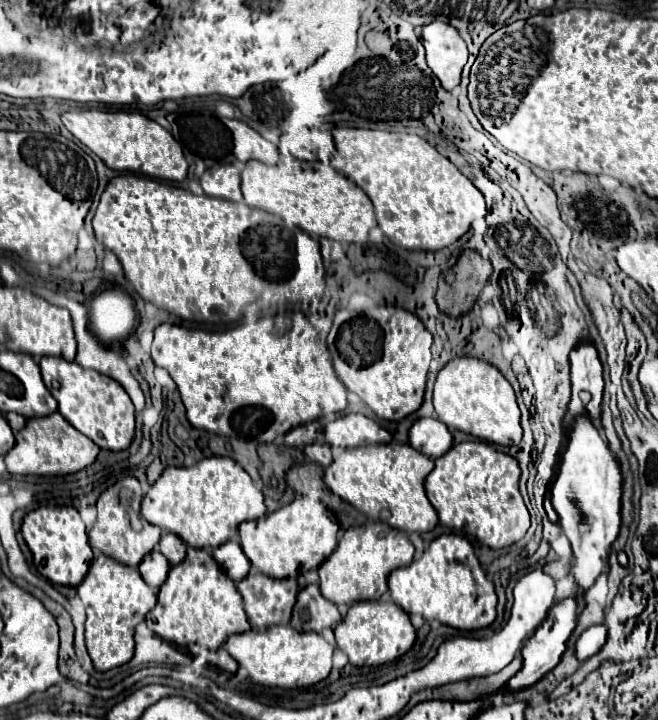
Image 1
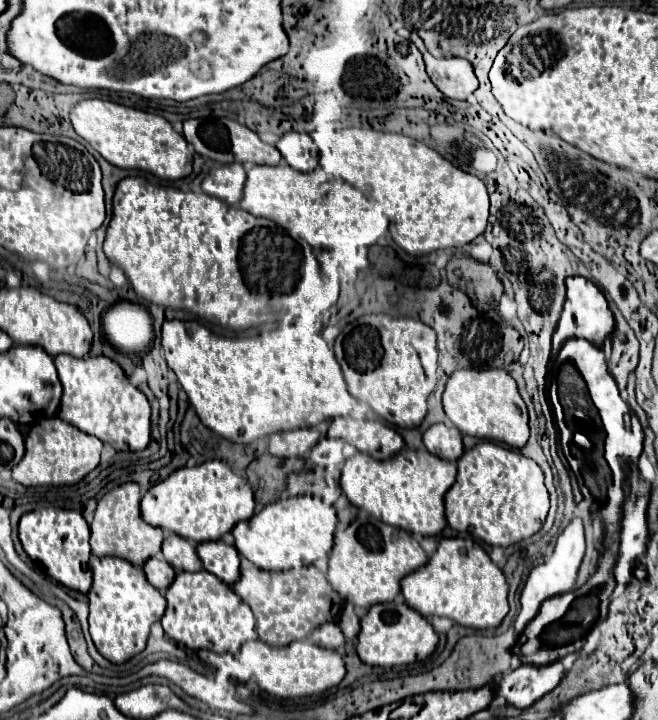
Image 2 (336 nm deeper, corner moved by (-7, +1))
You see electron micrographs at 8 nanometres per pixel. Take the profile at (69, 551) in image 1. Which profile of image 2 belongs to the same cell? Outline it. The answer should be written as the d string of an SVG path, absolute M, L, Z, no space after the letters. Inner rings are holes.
M39 507L32 512L26 512L20 518L20 542L26 550L26 554L36 562L40 568L46 570L48 576L58 580L60 584L88 592L92 586L92 568L90 568L90 528L82 514L74 510L62 510L62 508Z

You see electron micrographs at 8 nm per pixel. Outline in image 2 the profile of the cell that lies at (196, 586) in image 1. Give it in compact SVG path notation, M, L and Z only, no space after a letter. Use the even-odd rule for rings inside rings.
M180 572L176 574L176 580L172 582L172 586L166 592L166 600L168 600L168 608L160 620L166 636L170 636L172 640L198 650L198 648L206 648L212 652L236 652L240 648L242 642L246 640L256 640L256 620L254 614L250 610L250 606L240 600L240 596L236 596L236 592L224 584L218 576L212 576L210 572Z

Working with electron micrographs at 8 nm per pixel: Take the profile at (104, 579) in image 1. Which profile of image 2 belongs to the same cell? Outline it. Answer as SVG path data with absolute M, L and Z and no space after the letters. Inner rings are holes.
M116 556L92 558L94 584L88 592L90 636L98 652L112 664L122 664L144 650L152 622L158 622L166 610L166 598L148 584L142 568Z

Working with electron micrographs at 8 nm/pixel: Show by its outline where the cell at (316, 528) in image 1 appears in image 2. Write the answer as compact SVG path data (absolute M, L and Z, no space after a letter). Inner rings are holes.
M296 496L268 504L262 512L254 514L250 520L236 524L232 530L236 538L238 552L252 564L264 570L288 570L300 568L328 558L334 544L338 516L332 504L322 502L314 496Z

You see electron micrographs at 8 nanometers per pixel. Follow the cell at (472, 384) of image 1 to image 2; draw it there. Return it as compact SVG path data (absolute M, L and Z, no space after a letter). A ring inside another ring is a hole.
M466 368L456 370L446 382L446 390L442 394L442 404L444 404L446 416L464 434L500 440L514 448L522 448L528 440L530 430L528 430L526 404L524 404L522 396L518 394L518 388L516 388L516 382L512 380L512 376L508 376L508 372L504 372L502 369Z

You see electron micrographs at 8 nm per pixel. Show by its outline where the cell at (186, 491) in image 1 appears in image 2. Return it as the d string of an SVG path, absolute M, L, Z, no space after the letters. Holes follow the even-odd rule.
M208 460L194 468L178 468L160 484L154 484L142 498L142 518L150 526L176 532L186 540L200 544L220 540L240 520L250 520L256 508L254 492L244 478L232 472L222 460Z

